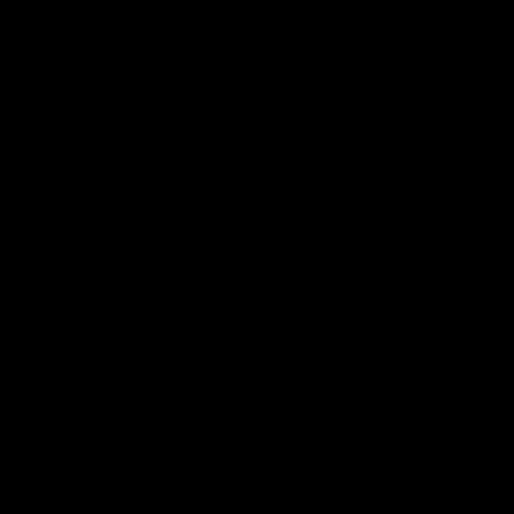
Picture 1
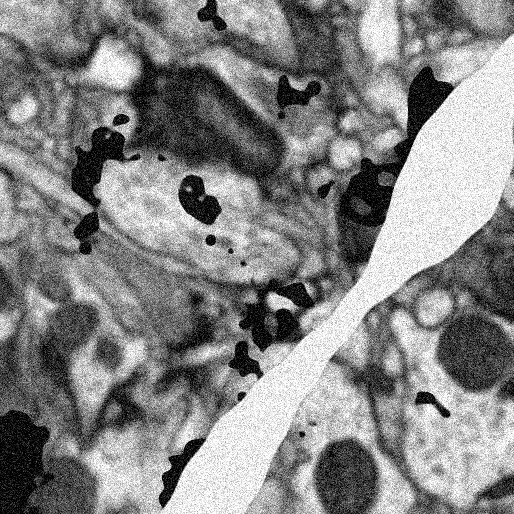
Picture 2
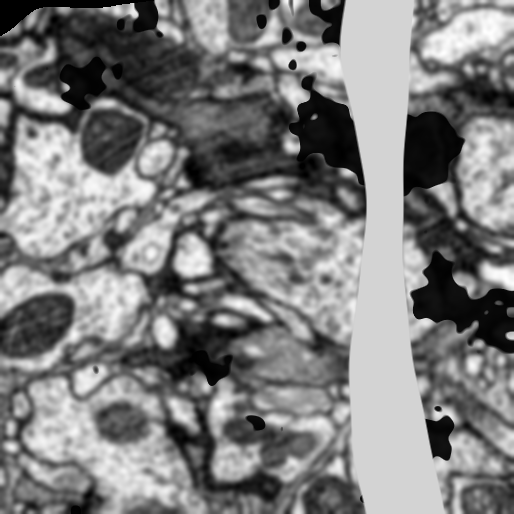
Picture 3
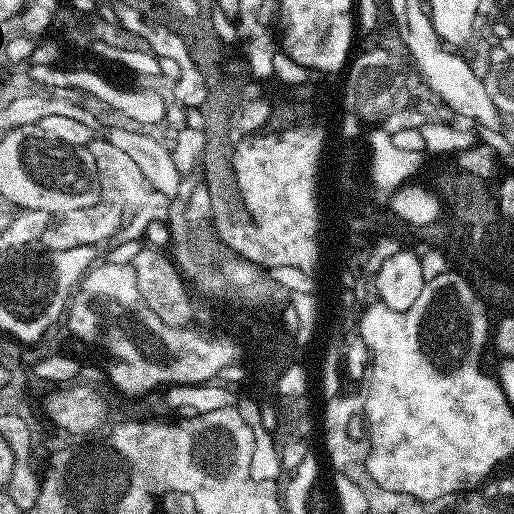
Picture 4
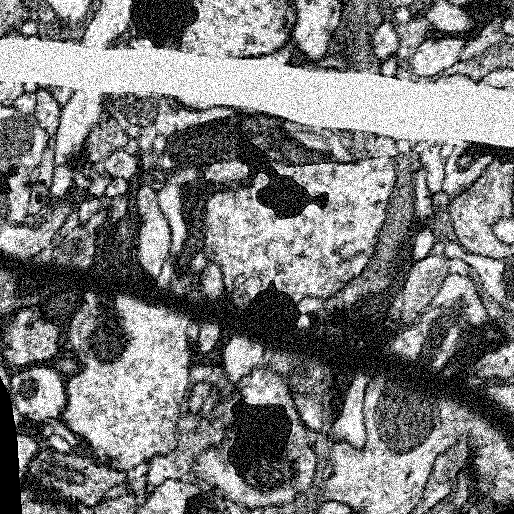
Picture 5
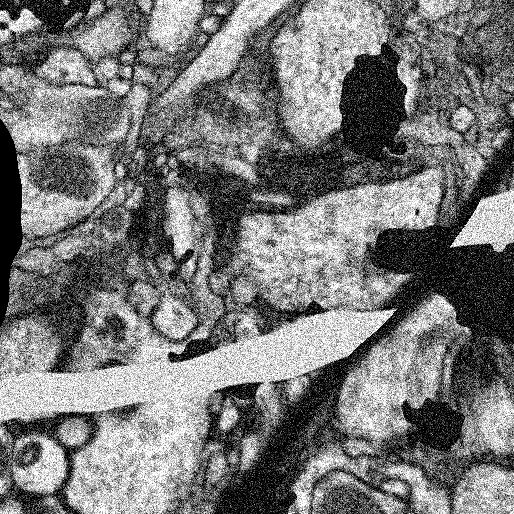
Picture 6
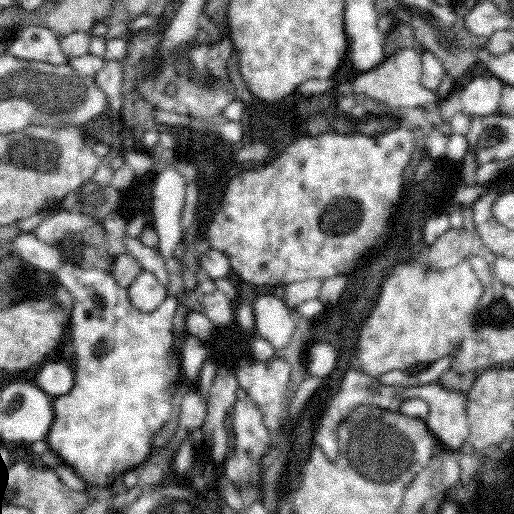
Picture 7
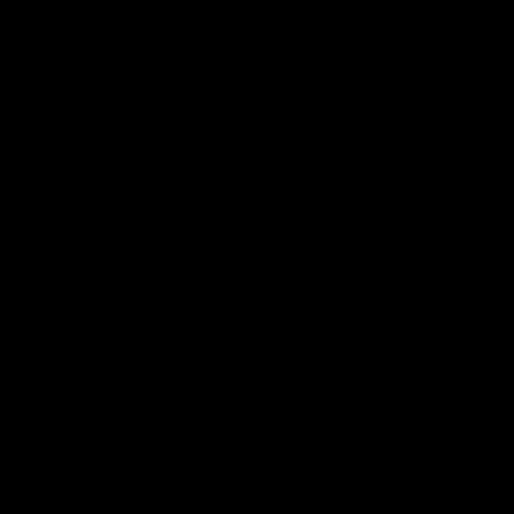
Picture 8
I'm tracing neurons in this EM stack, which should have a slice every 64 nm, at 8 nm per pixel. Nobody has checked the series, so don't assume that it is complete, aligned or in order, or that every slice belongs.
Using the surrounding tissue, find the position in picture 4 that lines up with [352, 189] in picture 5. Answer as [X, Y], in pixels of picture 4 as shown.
[271, 161]

